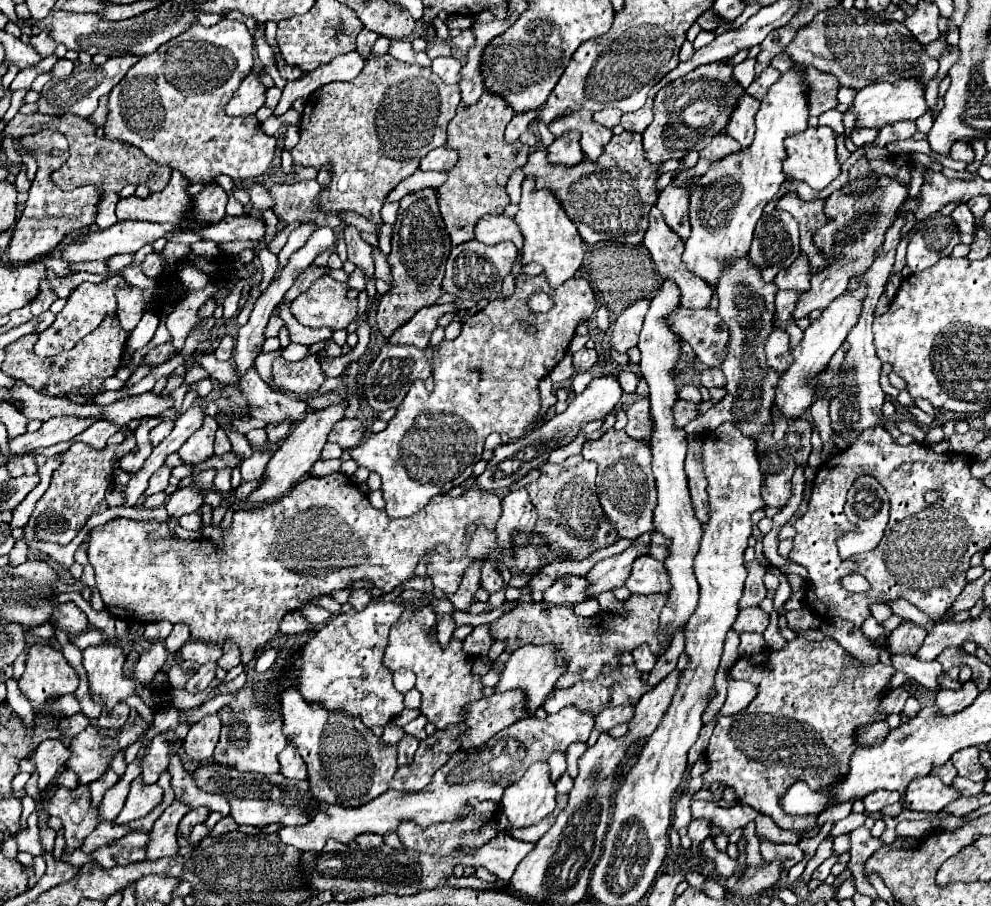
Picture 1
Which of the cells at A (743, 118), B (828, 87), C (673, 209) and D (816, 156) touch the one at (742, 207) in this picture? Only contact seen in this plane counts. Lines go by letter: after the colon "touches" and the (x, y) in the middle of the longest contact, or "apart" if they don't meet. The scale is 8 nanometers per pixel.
A: touches (755, 127)
B: touches (808, 92)
C: touches (689, 212)
D: touches (786, 151)

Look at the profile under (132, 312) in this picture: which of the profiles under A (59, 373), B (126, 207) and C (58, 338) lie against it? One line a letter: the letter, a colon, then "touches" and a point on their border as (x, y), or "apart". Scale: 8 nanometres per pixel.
A: touches (120, 324)
B: apart
C: touches (115, 296)

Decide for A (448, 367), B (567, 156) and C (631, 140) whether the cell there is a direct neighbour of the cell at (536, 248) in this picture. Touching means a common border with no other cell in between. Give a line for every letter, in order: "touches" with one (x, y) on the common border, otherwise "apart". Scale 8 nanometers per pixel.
A: touches (556, 286)
B: apart
C: touches (561, 204)

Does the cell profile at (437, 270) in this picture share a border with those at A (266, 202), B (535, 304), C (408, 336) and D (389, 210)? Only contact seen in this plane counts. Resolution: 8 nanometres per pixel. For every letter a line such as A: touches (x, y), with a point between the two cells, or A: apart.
A: apart
B: apart
C: touches (410, 319)
D: touches (397, 213)

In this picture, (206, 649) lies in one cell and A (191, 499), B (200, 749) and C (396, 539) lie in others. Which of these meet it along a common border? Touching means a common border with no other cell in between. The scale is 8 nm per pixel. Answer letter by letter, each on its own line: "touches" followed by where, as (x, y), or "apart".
A: apart
B: apart
C: touches (206, 641)

